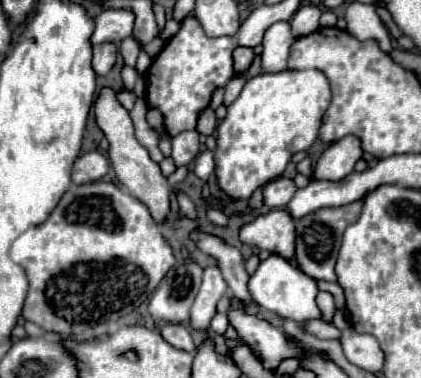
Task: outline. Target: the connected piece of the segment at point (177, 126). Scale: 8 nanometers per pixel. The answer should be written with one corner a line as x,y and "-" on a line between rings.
194,16
182,20
178,34
174,34
162,52
152,58
150,68
144,72
148,80
146,104
152,110
158,110
164,118
164,130
168,136
176,136
186,130
196,130
200,112
210,104
210,96
216,88
226,86
234,76
232,70
232,52
236,48
236,38
208,38
196,22

